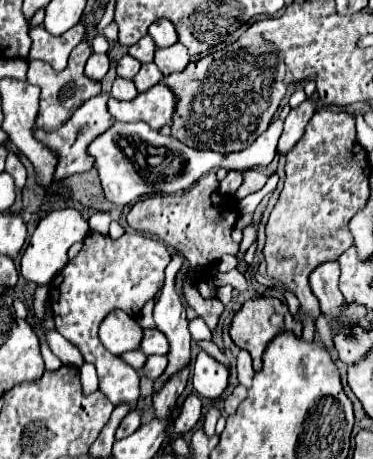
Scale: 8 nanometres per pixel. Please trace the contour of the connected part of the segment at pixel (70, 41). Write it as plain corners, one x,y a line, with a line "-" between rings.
78,23
72,29
68,29
66,33
62,33
60,37
52,37
40,25
40,27
30,29
30,39
32,39
32,47
30,47
28,59
46,61
56,71
62,71
66,67
70,51
84,39
84,27
82,27
82,23

